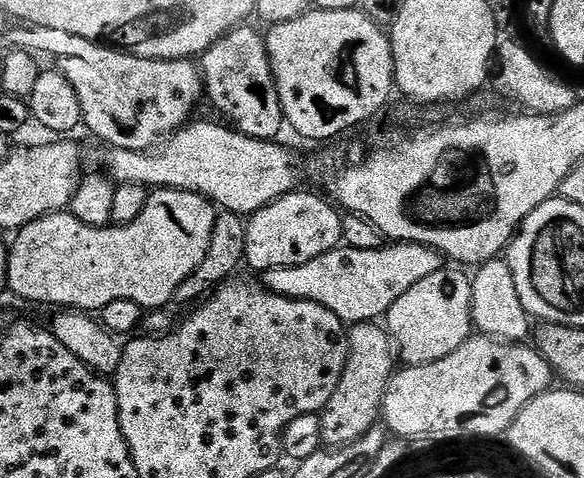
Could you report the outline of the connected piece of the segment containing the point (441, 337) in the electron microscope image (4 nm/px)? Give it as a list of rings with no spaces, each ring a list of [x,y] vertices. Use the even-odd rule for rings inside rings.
[[[457,267],[449,268],[424,278],[424,282],[416,282],[408,294],[400,294],[384,317],[384,327],[390,333],[403,365],[431,364],[443,360],[472,335],[471,277],[457,272],[462,271]]]

